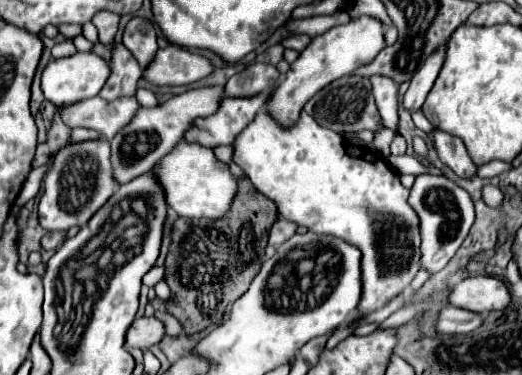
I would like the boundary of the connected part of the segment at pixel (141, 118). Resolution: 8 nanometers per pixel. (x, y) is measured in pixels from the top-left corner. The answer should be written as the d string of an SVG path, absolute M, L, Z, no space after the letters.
M223 87L191 89L171 97L169 101L157 107L151 107L151 109L141 107L133 117L133 121L127 127L123 127L123 131L119 131L111 141L111 171L115 175L115 183L123 185L143 175L145 171L149 171L163 155L167 155L167 151L175 147L175 143L179 143L179 139L183 137L187 127L191 127L195 117L207 117L215 111L215 107L219 105L221 93L223 93Z

